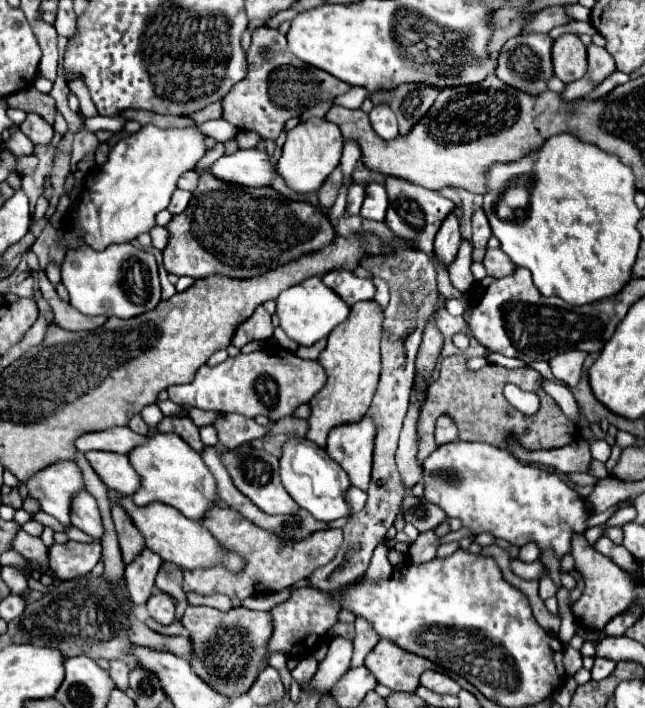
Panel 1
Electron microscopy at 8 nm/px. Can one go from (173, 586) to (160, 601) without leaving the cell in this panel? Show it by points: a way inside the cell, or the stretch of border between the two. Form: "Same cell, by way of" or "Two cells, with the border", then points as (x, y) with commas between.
Two cells, with the border (155, 590), (168, 592), (176, 600), (176, 619)

